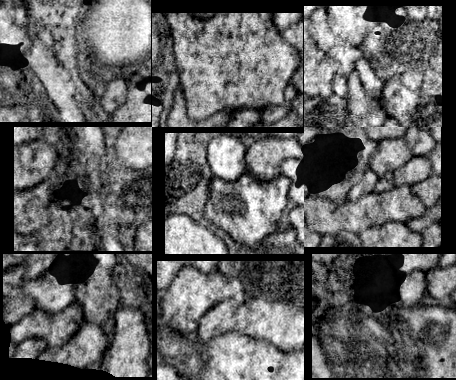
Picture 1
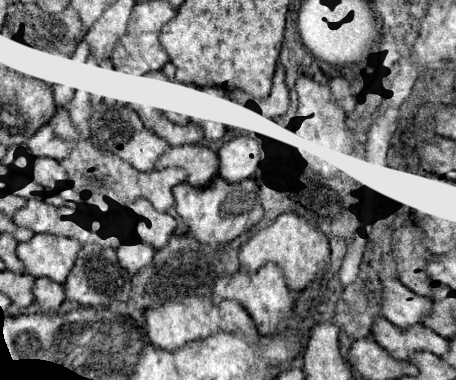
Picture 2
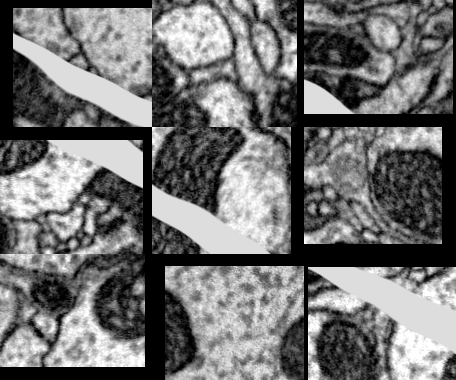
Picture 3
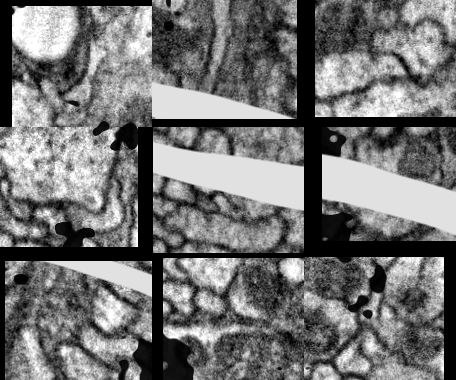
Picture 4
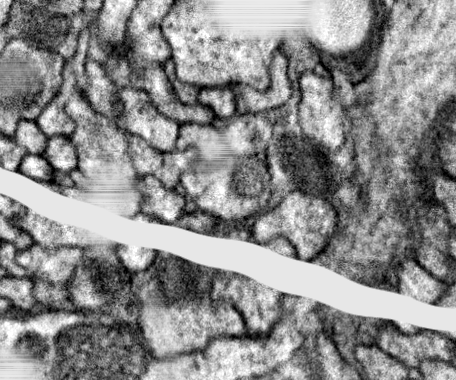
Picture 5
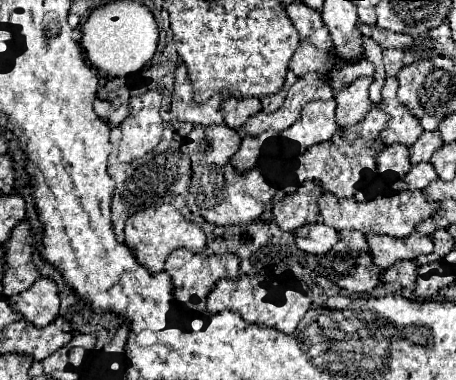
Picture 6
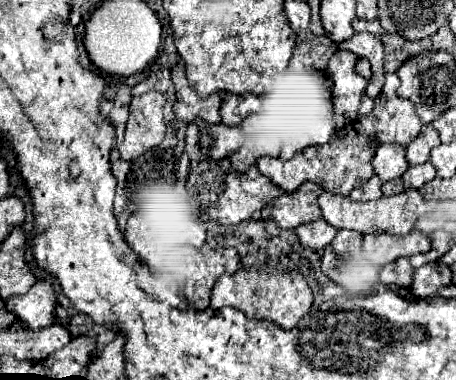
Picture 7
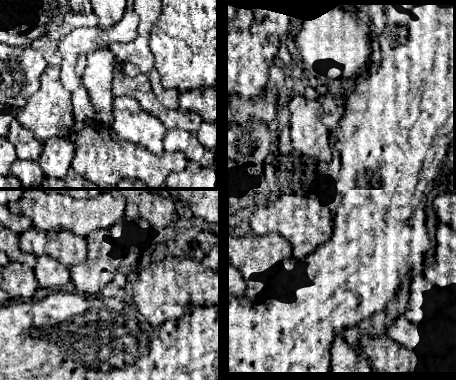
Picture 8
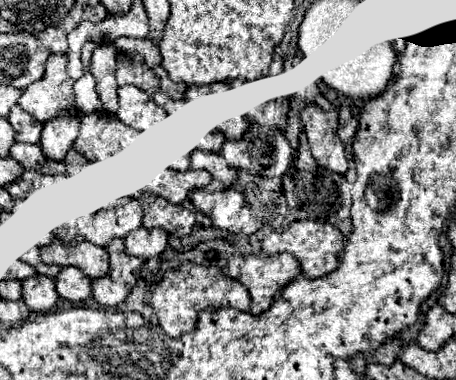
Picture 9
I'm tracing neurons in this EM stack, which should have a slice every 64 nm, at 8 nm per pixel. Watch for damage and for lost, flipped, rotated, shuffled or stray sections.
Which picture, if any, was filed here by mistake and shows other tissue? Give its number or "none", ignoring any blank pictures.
3

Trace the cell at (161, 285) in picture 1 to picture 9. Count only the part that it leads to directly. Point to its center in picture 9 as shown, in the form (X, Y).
(318, 247)

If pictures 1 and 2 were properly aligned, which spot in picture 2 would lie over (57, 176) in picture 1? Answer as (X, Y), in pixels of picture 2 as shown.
(416, 167)

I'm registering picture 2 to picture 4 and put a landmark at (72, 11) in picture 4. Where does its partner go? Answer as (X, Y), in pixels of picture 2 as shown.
(363, 13)

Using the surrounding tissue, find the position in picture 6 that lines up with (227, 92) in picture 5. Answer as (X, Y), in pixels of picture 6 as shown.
(232, 104)

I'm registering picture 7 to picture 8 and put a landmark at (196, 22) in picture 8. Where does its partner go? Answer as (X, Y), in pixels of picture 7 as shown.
(247, 25)

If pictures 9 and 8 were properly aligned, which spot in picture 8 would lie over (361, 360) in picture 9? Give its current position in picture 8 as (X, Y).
(355, 343)

